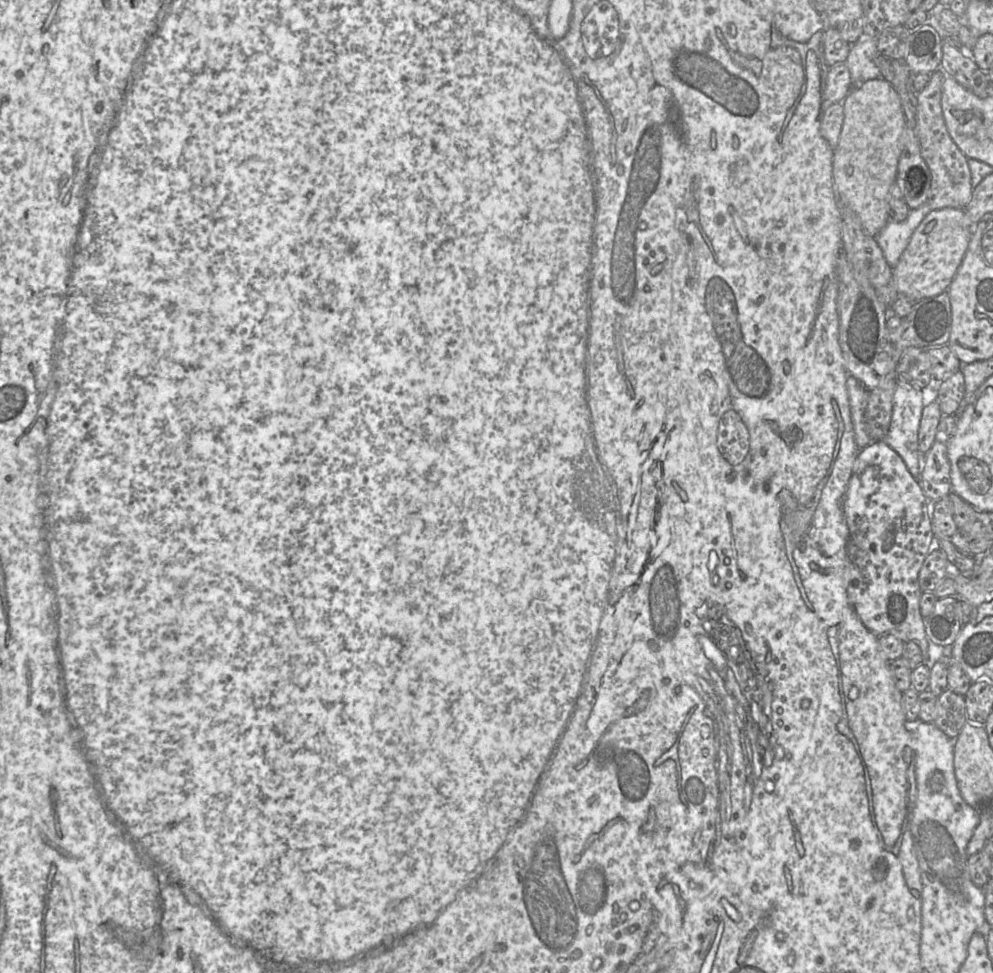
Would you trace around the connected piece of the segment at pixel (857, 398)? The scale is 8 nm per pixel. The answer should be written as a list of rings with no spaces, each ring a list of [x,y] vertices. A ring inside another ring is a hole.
[[[847,374],[846,387],[849,396],[851,419],[853,423],[855,442],[862,449],[875,442],[866,432],[864,411],[867,404],[868,389],[851,374]]]

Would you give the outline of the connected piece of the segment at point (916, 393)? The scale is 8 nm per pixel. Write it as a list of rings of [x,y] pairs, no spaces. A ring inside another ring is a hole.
[[[897,383],[893,395],[890,427],[882,441],[897,452],[916,479],[924,456],[918,450],[918,430],[926,394],[919,388]]]

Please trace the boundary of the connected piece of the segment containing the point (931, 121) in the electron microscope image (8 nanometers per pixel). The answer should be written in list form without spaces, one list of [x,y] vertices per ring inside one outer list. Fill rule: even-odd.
[[[942,70],[931,73],[927,85],[917,94],[916,125],[913,129],[921,156],[931,173],[931,186],[927,204],[932,210],[943,208],[963,208],[972,196],[971,173],[967,158],[950,137],[942,114],[941,95],[943,84]]]

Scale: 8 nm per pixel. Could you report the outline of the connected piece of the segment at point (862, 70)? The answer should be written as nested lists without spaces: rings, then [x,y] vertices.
[[[861,37],[851,45],[845,64],[850,72],[852,88],[855,84],[860,86],[867,80],[881,77],[880,69],[874,63],[878,53],[877,37]]]

